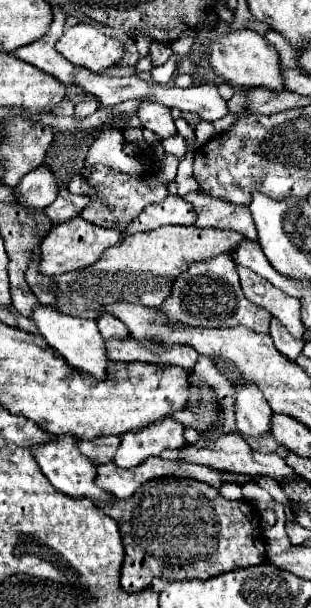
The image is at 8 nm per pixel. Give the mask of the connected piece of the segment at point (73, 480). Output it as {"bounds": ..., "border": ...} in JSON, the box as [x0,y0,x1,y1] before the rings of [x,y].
{"bounds":[32,437,116,501],"border":[[[58,437],[56,441],[48,443],[48,445],[36,445],[32,447],[34,457],[42,469],[42,473],[46,475],[46,479],[64,495],[70,495],[74,499],[92,499],[92,501],[114,501],[116,497],[110,491],[100,489],[94,479],[96,479],[96,465],[92,465],[92,461],[84,459],[84,455],[76,449],[76,439],[74,437]]]}

